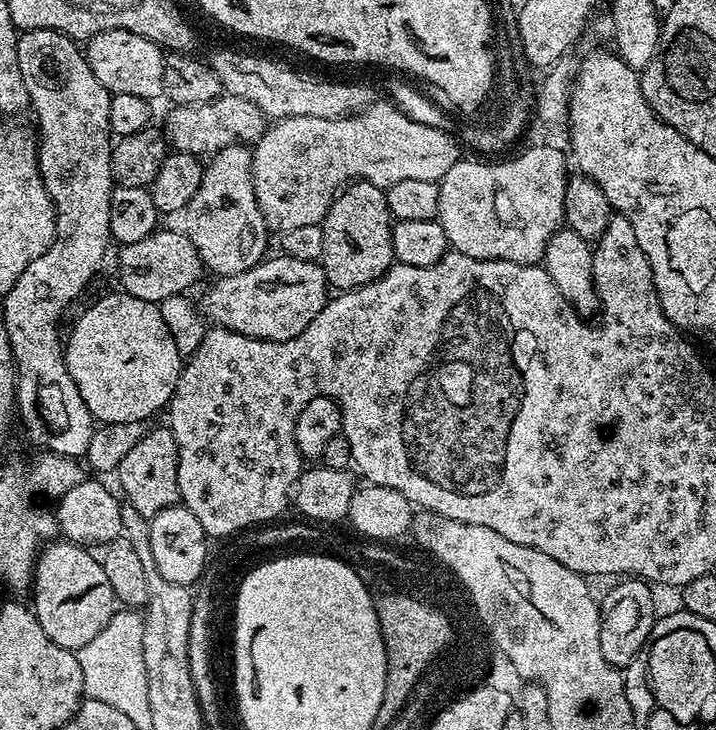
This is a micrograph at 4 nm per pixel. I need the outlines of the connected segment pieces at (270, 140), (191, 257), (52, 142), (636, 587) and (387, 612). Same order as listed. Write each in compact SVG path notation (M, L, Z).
M373 102L363 112L338 118L295 116L277 120L254 144L258 153L254 164L256 199L260 201L264 220L276 234L295 230L298 226L320 224L330 210L336 193L349 182L357 180L369 180L374 186L385 190L394 186L394 182L406 182L406 178L438 182L446 174L446 170L450 170L450 166L454 166L454 162L462 156L461 145L450 133L443 128L412 121L391 102Z
M157 230L151 236L142 238L142 242L123 245L119 251L119 287L134 298L142 298L151 304L159 304L161 300L171 296L187 293L189 291L187 288L206 272L194 242L190 242L190 238L183 230L176 232Z
M30 28L21 31L17 48L18 66L22 69L22 78L26 82L28 103L31 111L36 111L37 125L35 124L35 127L38 129L39 136L38 159L40 162L40 177L56 207L56 233L54 234L54 242L50 246L50 250L46 250L46 254L42 254L42 258L34 258L34 262L30 262L30 266L26 266L26 270L22 270L22 274L18 274L18 282L14 282L14 286L10 286L10 290L2 298L2 304L4 304L2 319L6 322L6 334L12 347L12 362L17 375L15 407L18 409L18 424L20 420L21 426L28 431L30 443L41 444L39 446L41 449L54 452L58 456L80 458L87 453L90 446L90 438L94 431L94 421L90 410L86 406L86 402L82 402L82 394L78 394L78 386L74 386L74 378L70 378L68 365L64 363L60 315L79 296L80 291L95 278L96 271L99 270L100 263L104 260L104 251L107 250L108 244L110 245L112 240L112 231L110 230L110 194L114 187L112 179L112 145L114 140L108 123L110 122L110 102L112 101L113 93L108 92L106 86L102 86L102 82L98 82L98 78L94 78L94 70L90 70L88 57L82 51L81 45L69 38L69 36L63 36L61 32L55 32L49 28Z
M624 578L603 597L599 597L600 629L598 642L602 642L602 658L618 669L627 669L634 657L641 655L648 642L648 635L658 619L656 600L652 597L653 589L643 579Z
M401 590L379 597L376 600L376 613L386 650L386 690L382 690L382 704L396 704L396 708L401 711L403 706L400 700L404 700L409 688L412 688L413 680L420 675L424 665L432 660L433 653L448 643L448 625L439 613L405 599Z

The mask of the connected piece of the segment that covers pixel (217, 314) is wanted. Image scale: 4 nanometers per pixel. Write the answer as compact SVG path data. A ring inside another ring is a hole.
M276 254L273 260L265 258L242 274L222 276L211 282L213 284L201 294L200 302L198 300L201 317L209 325L228 328L255 340L289 340L302 334L302 330L306 330L306 326L310 326L310 322L318 318L318 314L330 299L330 285L319 263L302 262L298 258L290 258L283 254Z

